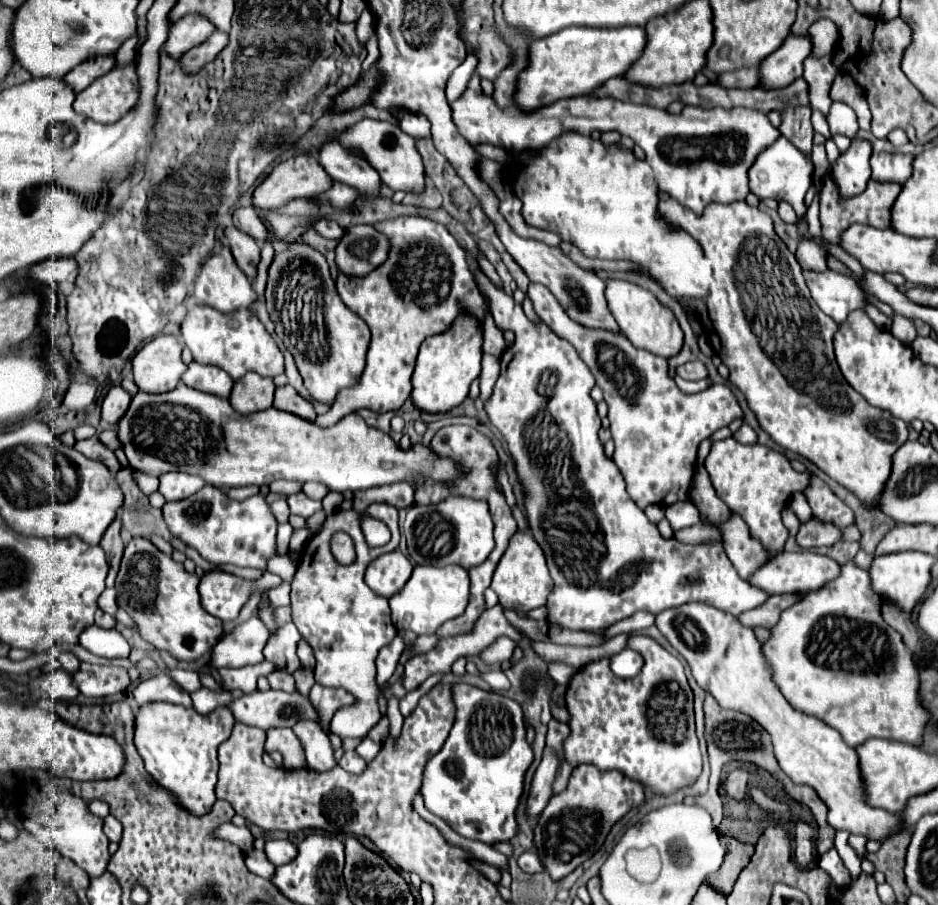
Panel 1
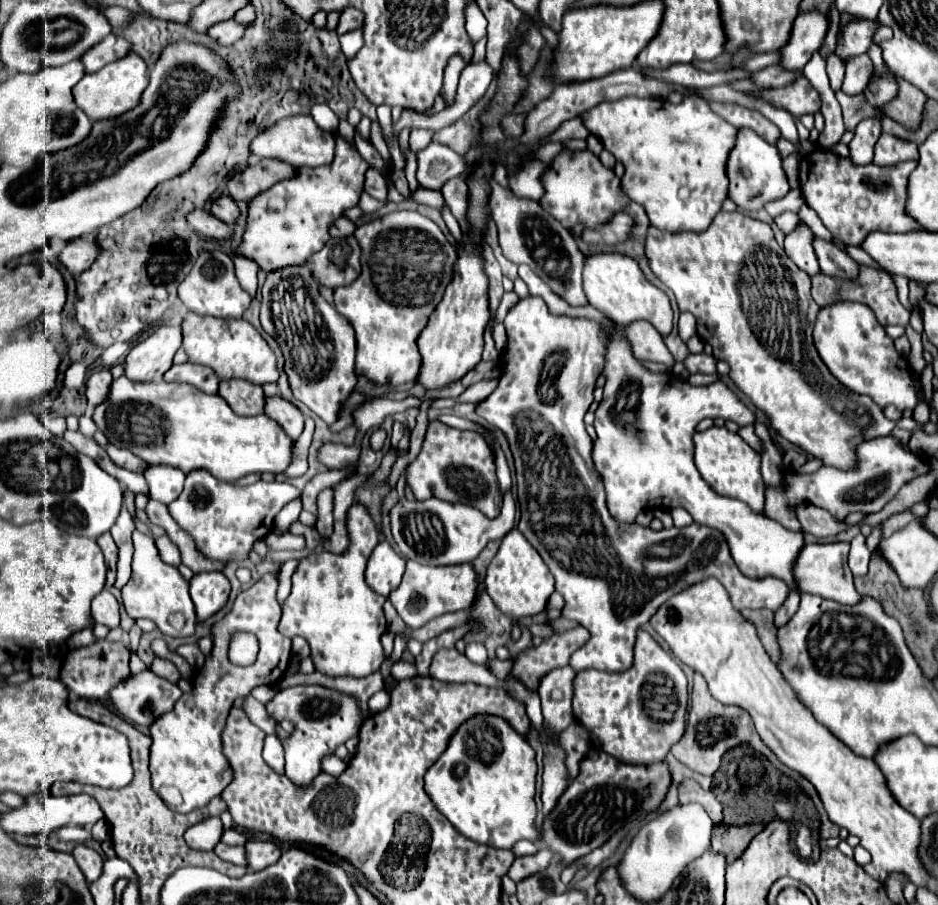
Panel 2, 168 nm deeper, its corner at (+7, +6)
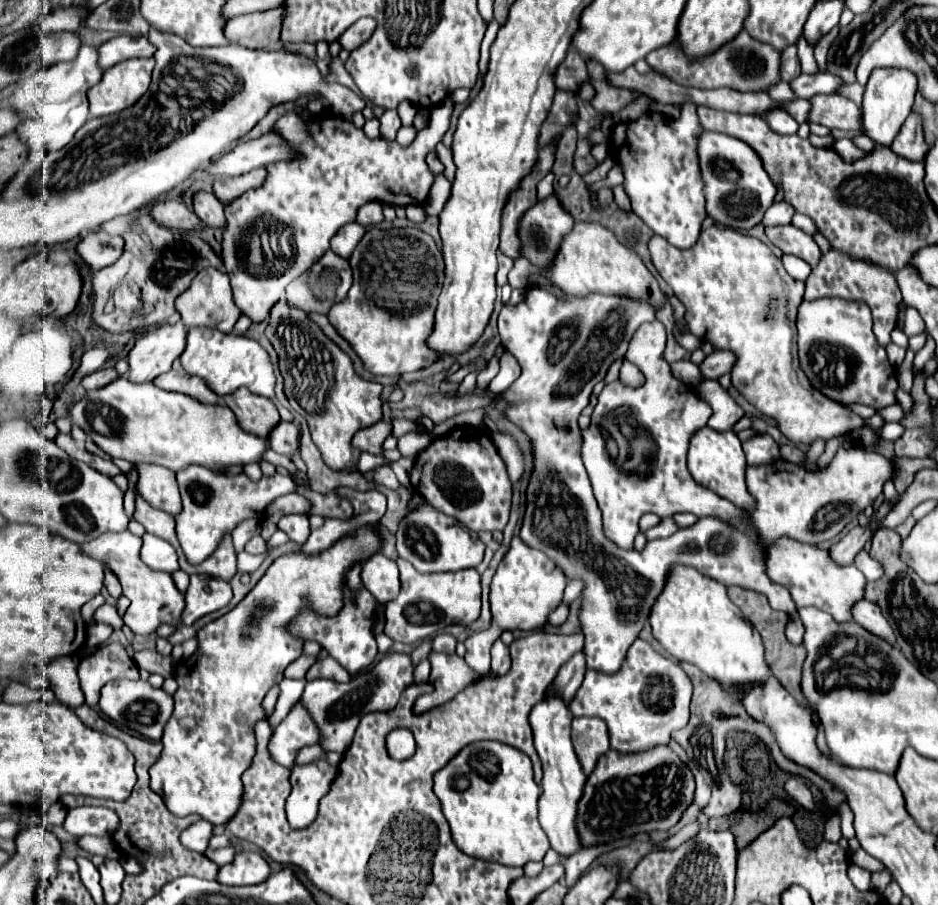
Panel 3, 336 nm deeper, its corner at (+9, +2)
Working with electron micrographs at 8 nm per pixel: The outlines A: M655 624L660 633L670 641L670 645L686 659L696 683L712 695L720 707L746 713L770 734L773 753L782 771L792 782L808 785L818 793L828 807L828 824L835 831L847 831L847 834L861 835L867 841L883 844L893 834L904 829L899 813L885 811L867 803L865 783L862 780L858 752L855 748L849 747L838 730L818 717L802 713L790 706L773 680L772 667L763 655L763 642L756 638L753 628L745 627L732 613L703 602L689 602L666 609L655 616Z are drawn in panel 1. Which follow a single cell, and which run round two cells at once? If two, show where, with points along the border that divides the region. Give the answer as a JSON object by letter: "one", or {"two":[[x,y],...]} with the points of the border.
{"A":"one"}

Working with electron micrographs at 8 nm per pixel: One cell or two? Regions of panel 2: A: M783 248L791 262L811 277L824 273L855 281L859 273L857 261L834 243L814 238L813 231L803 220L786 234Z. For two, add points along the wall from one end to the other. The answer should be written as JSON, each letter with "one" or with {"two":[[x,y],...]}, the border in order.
{"A":{"two":[[813,237],[812,243],[820,272]]}}

